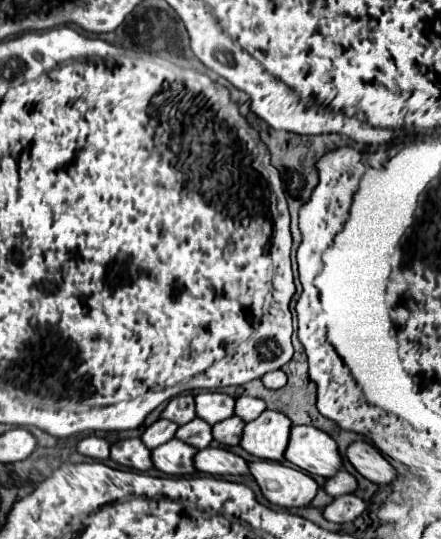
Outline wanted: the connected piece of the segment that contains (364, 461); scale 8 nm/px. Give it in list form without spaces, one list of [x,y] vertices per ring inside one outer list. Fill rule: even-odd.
[[[366,441],[352,443],[346,451],[346,459],[356,467],[360,475],[376,485],[392,485],[398,479],[396,469],[382,457],[382,453],[374,445]]]

